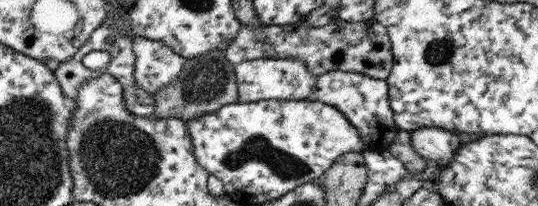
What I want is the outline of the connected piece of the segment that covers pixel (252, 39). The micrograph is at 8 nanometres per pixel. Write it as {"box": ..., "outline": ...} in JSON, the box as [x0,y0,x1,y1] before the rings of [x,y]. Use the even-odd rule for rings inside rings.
{"box":[225,17,394,80],"outline":[[[339,17],[317,28],[295,24],[254,28],[241,24],[225,50],[225,57],[234,65],[252,59],[298,59],[316,77],[328,71],[345,71],[386,80],[394,67],[391,41],[384,25],[374,20],[347,22]]]}

